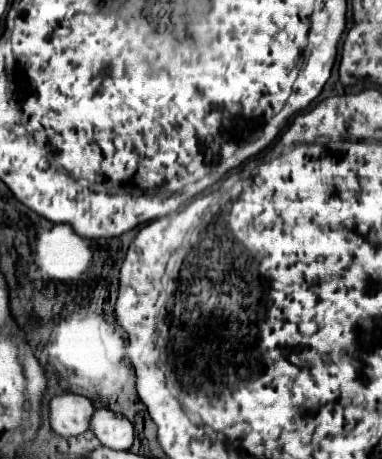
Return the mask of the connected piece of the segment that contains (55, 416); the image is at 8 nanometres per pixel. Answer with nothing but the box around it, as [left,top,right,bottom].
[50,394,94,436]

